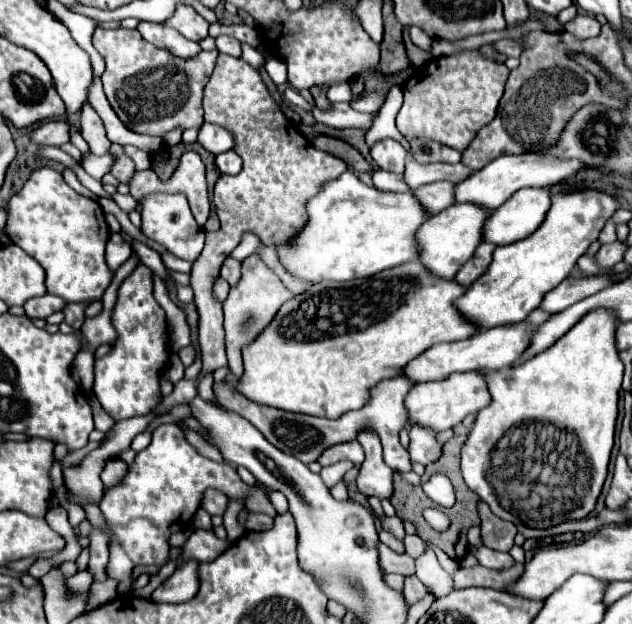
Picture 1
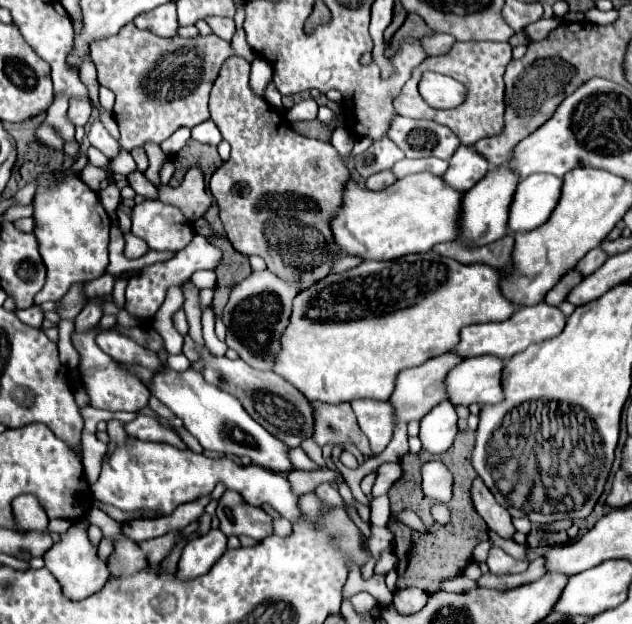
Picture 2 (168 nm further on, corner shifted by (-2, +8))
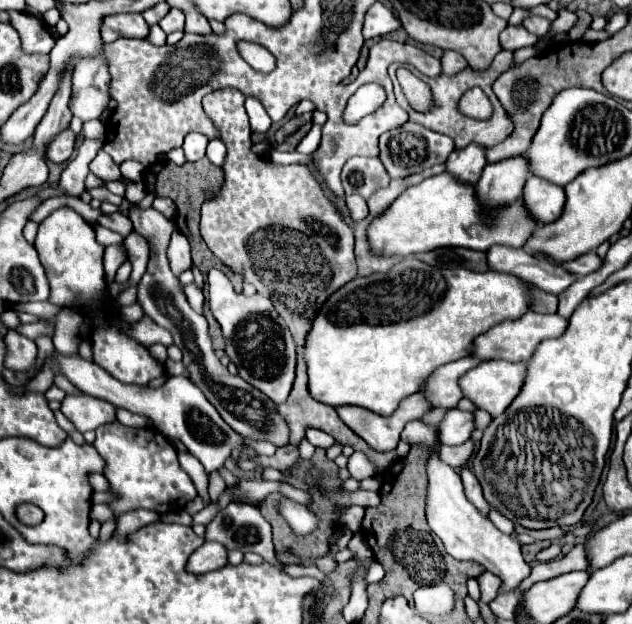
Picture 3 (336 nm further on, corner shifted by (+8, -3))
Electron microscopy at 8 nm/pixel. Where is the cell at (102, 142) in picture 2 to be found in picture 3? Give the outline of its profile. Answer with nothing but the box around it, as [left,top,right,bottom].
[90,150,122,182]

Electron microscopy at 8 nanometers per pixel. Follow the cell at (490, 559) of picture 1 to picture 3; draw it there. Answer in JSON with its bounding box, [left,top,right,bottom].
[478,572,502,604]

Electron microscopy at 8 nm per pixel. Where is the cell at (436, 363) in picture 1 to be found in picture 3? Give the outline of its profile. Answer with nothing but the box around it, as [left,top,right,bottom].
[474,312,568,362]

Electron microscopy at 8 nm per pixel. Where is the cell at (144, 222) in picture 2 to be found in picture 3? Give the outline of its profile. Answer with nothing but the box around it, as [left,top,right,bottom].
[98,212,132,236]

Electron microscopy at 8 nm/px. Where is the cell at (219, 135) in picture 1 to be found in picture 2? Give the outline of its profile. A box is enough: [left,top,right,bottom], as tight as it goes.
[192,119,222,145]

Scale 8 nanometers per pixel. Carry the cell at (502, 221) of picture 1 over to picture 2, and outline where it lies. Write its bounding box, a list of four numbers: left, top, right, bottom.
[508,175,562,233]

